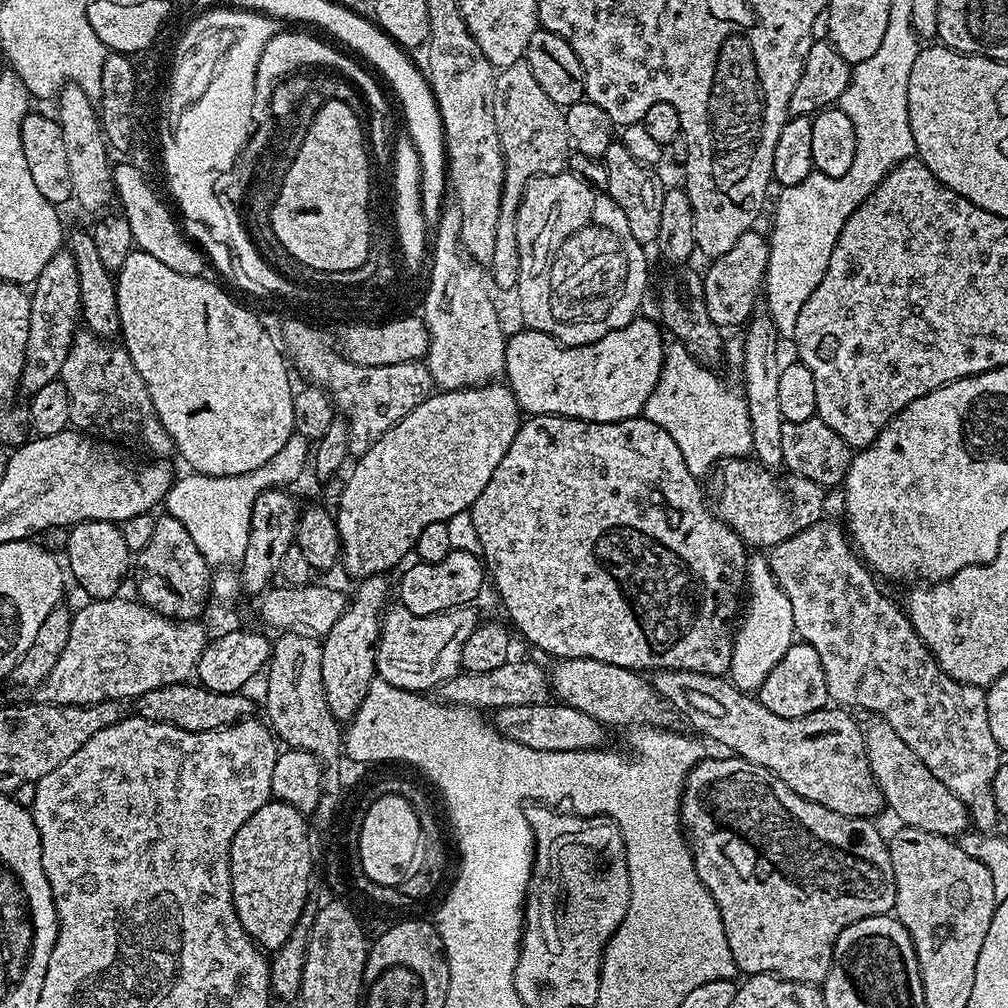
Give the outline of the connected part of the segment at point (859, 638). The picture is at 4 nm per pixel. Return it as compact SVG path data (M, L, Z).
M825 518L818 521L817 524L812 524L809 528L804 528L798 534L778 542L767 553L768 565L778 582L778 586L786 594L786 598L790 598L790 610L794 610L796 636L803 643L814 646L814 650L818 650L818 658L821 660L822 670L826 674L829 701L845 710L861 708L864 712L877 712L875 715L884 719L890 726L894 726L894 730L898 730L898 738L902 738L902 742L906 742L906 746L910 746L910 750L914 750L914 754L918 754L918 758L922 758L926 770L930 770L930 774L934 774L934 778L938 778L938 782L942 782L968 807L971 827L973 829L981 828L981 833L984 834L991 833L995 829L992 827L995 826L996 820L999 821L1002 816L995 806L995 796L992 793L992 783L995 776L1000 773L1002 765L1002 753L999 746L994 742L994 734L990 734L990 718L986 710L985 689L978 688L975 684L960 684L940 669L940 664L932 656L932 651L928 649L928 645L922 642L922 638L918 638L918 634L912 623L908 621L903 607L898 606L897 601L895 604L890 597L883 596L880 593L880 588L876 585L878 583L877 577L869 571L863 559L854 551L845 529L841 525L839 528L838 525L831 524L830 520Z

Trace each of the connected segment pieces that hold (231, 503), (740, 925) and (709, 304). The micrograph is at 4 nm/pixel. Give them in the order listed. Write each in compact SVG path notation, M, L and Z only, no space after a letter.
M293 435L266 462L266 466L258 466L258 470L250 470L250 474L234 474L233 476L202 476L187 474L173 479L172 488L166 497L167 515L178 518L182 526L190 533L194 546L206 558L209 566L236 566L246 554L246 542L250 542L250 526L254 514L254 502L268 488L288 486L304 472L310 460L310 442L305 436Z
M724 754L721 760L708 759L704 758L693 763L684 778L684 791L680 793L680 823L690 841L698 878L702 886L710 890L720 911L722 926L726 930L726 942L730 946L730 954L734 954L736 967L744 974L771 972L772 975L787 980L819 985L828 977L832 965L832 951L838 934L842 934L846 926L862 918L883 916L895 909L896 883L894 866L890 862L888 853L888 840L872 825L875 823L871 819L862 816L843 816L834 810L826 810L826 806L818 806L818 802L810 802L802 798L802 794L794 794L794 790L790 790L790 786L786 786L786 782L782 782L782 778L775 776L769 768L754 766L754 762L741 760L735 754Z
M753 230L742 234L726 254L715 257L703 273L704 297L706 298L706 314L710 314L710 322L714 322L722 330L739 329L747 325L754 315L754 304L764 287L764 275L768 265L768 240L760 237L759 231Z

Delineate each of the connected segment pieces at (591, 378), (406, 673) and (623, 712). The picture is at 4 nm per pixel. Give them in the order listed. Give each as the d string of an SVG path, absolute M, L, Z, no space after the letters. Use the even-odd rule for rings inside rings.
M631 320L626 327L606 334L593 344L562 344L550 334L529 327L513 336L511 333L504 341L504 376L521 413L528 416L568 416L572 420L594 422L622 422L641 415L662 374L666 347L661 325L652 320Z
M399 606L389 607L378 624L376 676L408 692L427 693L461 671L460 655L466 638L476 629L475 607L461 606L419 616Z
M594 658L557 659L553 664L556 665L550 668L550 683L555 699L574 710L582 710L582 714L590 714L590 718L600 724L632 724L668 730L678 720L677 713L652 689L651 683L631 668L598 662Z

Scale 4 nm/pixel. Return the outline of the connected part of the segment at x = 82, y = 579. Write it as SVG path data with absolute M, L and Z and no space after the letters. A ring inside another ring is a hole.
M87 520L81 524L73 524L67 529L66 535L68 535L68 564L66 560L66 568L70 573L71 579L72 576L76 579L76 584L85 592L85 597L91 598L93 600L108 600L114 595L117 595L121 591L120 583L124 580L124 575L129 575L130 572L130 553L128 547L126 546L126 538L122 538L122 530L120 529L120 524L110 521L110 520Z

